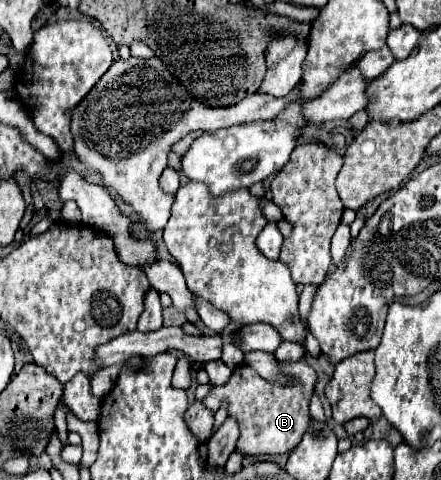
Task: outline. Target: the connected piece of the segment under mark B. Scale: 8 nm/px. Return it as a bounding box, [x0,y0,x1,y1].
[204,357,316,455]

